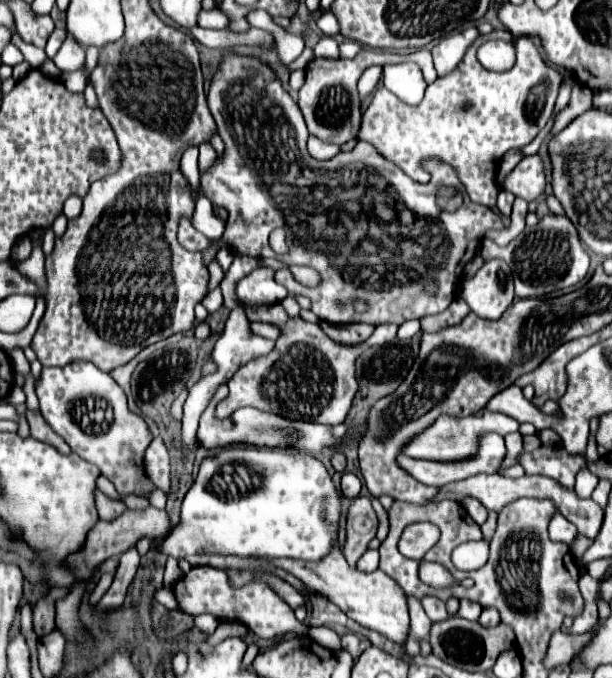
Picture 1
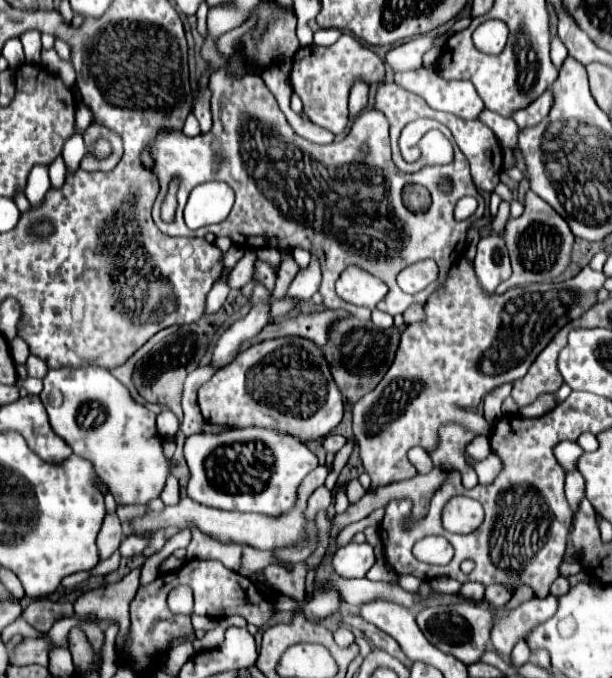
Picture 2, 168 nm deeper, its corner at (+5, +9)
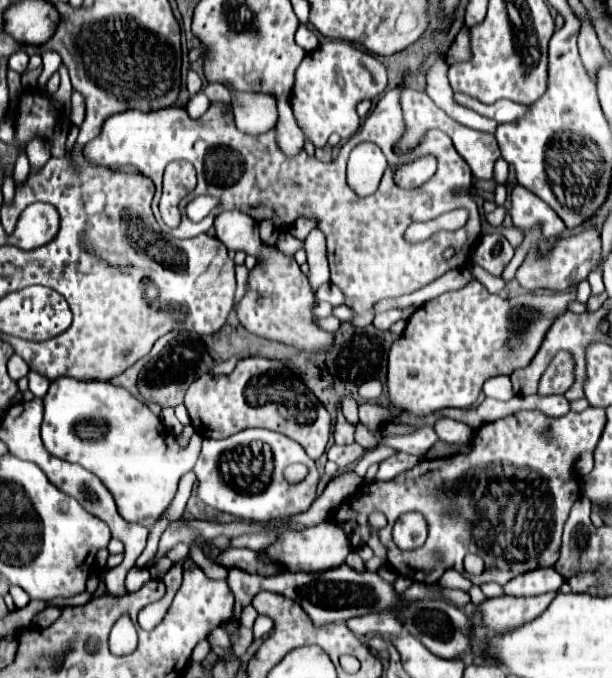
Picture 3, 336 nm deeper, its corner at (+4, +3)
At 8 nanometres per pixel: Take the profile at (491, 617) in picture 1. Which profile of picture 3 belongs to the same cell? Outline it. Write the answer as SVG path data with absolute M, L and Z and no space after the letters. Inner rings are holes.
M538 568L518 578L510 580L504 586L504 594L508 596L536 596L544 592L558 592L564 584L564 578L554 568Z

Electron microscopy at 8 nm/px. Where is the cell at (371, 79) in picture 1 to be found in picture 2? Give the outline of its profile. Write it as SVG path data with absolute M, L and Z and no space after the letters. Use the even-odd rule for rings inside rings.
M359 80L351 88L351 96L349 96L349 112L351 112L351 116L357 116L367 106L367 100L369 100L369 86Z

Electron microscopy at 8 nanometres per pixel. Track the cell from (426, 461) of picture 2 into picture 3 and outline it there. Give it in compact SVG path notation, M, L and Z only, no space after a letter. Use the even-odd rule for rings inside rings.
M424 426L420 430L416 430L414 434L408 434L408 436L394 436L394 438L382 438L384 444L396 448L396 450L402 450L402 452L408 452L408 454L416 454L420 458L424 458L424 454L436 444L438 436L434 432L432 426Z

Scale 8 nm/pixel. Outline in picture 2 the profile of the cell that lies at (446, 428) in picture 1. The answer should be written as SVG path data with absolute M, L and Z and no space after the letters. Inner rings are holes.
M445 424L439 428L439 448L431 454L433 464L441 470L457 468L461 470L465 466L463 450L469 444L469 440L475 434L465 430L461 424Z

